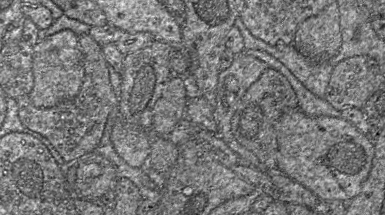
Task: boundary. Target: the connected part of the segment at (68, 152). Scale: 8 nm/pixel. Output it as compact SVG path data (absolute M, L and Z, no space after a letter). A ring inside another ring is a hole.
M88 33L78 35L78 42L84 78L80 91L74 98L49 108L34 106L29 95L17 99L18 115L22 124L47 138L65 164L95 151L102 139L110 113L118 106L118 98L110 83L110 66L105 60L101 46Z

